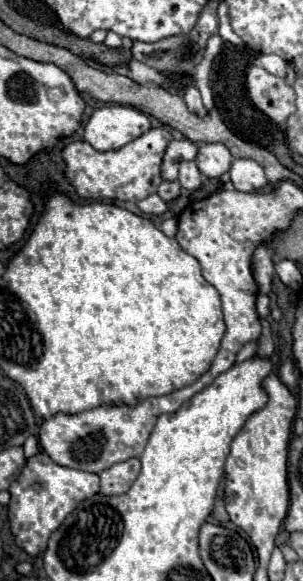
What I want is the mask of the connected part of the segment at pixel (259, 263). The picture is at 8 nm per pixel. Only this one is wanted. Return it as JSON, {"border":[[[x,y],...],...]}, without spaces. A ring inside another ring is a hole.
{"border":[[[260,246],[260,248],[254,252],[252,268],[254,268],[256,282],[258,282],[258,286],[260,286],[260,294],[268,294],[268,292],[270,292],[270,280],[272,280],[272,276],[274,276],[274,264],[272,264],[270,252],[268,252],[264,246]]]}

